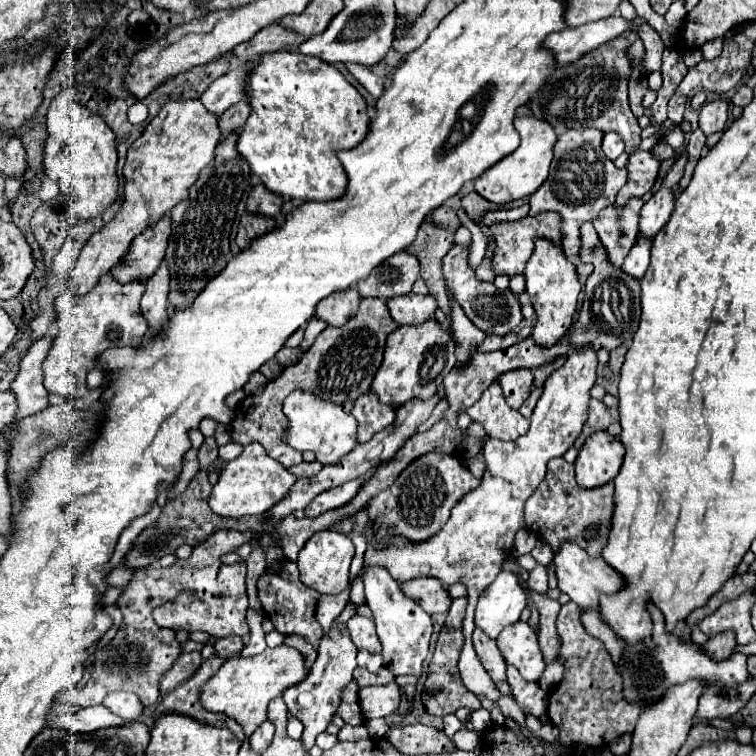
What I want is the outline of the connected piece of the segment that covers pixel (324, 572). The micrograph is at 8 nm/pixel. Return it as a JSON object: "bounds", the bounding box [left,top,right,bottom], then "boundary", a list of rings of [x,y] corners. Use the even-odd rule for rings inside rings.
{"bounds":[298,530,354,594],"boundary":[[[324,530],[314,534],[310,542],[300,550],[298,554],[298,570],[300,570],[300,580],[318,590],[320,594],[340,594],[350,586],[350,562],[354,558],[354,542],[340,532],[334,530]]]}

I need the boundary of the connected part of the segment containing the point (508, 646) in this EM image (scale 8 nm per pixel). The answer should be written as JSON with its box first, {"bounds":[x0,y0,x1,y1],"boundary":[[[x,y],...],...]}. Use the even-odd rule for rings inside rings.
{"bounds":[498,622,546,680],"boundary":[[[516,622],[514,626],[508,626],[498,636],[498,648],[504,656],[504,660],[520,670],[520,674],[526,680],[540,680],[546,664],[540,652],[538,636],[526,622]]]}

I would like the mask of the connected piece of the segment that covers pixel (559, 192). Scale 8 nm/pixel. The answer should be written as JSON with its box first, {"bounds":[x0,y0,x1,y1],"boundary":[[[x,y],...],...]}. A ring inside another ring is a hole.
{"bounds":[530,128,626,258],"boundary":[[[596,128],[568,130],[560,134],[556,142],[554,162],[550,166],[550,178],[542,184],[542,190],[538,190],[538,194],[530,196],[530,216],[544,210],[556,210],[562,214],[564,218],[562,250],[568,258],[580,256],[582,250],[580,226],[584,222],[594,222],[600,210],[608,208],[614,202],[618,190],[626,184],[626,170],[618,170],[614,162],[608,160],[606,154],[602,152],[602,136],[604,132]]]}

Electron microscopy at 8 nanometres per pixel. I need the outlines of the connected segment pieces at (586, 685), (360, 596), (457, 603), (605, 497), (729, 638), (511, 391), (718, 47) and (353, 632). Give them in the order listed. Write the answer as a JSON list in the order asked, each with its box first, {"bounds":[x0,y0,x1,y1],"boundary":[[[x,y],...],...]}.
[{"bounds":[548,602,640,752],"boundary":[[[566,602],[558,614],[556,626],[562,638],[560,660],[566,664],[564,682],[560,682],[548,698],[548,718],[560,728],[556,742],[568,752],[574,752],[576,748],[572,744],[590,744],[600,748],[624,732],[634,732],[640,706],[626,704],[622,698],[622,678],[618,678],[604,644],[584,630],[580,622],[580,608],[574,606],[574,602]]]},{"bounds":[348,570,366,608],"boundary":[[[360,570],[360,574],[354,578],[354,582],[352,582],[352,586],[350,586],[350,598],[348,598],[348,602],[352,602],[356,608],[358,608],[360,604],[366,604],[362,576],[364,576],[364,570]]]},{"bounds":[444,598,466,628],"boundary":[[[456,598],[452,602],[452,608],[448,612],[448,618],[446,618],[444,626],[448,626],[448,628],[462,628],[464,610],[466,610],[466,598]]]},{"bounds":[526,458,614,552],"boundary":[[[554,458],[548,462],[546,478],[526,500],[526,528],[536,536],[540,534],[540,538],[548,542],[554,552],[558,552],[564,542],[574,542],[580,548],[604,548],[608,544],[608,534],[612,528],[614,506],[612,482],[598,488],[582,488],[574,480],[574,466],[564,458]]]},{"bounds":[702,634,734,658],"boundary":[[[718,634],[714,638],[710,638],[710,642],[706,646],[702,646],[708,654],[712,654],[712,658],[728,658],[734,652],[734,634]]]},{"bounds":[500,368,534,410],"boundary":[[[518,368],[518,370],[510,370],[502,374],[500,384],[502,384],[508,406],[518,410],[534,386],[534,376],[528,368]]]},{"bounds":[702,36,724,60],"boundary":[[[720,36],[720,38],[714,38],[714,40],[706,42],[706,44],[702,46],[704,58],[706,58],[706,60],[712,60],[712,58],[716,58],[716,56],[722,52],[722,44],[724,44],[724,36]]]},{"bounds":[346,614,382,654],"boundary":[[[360,614],[352,616],[346,624],[348,632],[350,632],[350,640],[356,644],[358,650],[368,650],[370,654],[380,654],[382,646],[378,642],[378,636],[376,636],[376,628],[374,628],[374,622],[370,618],[364,618]]]}]

